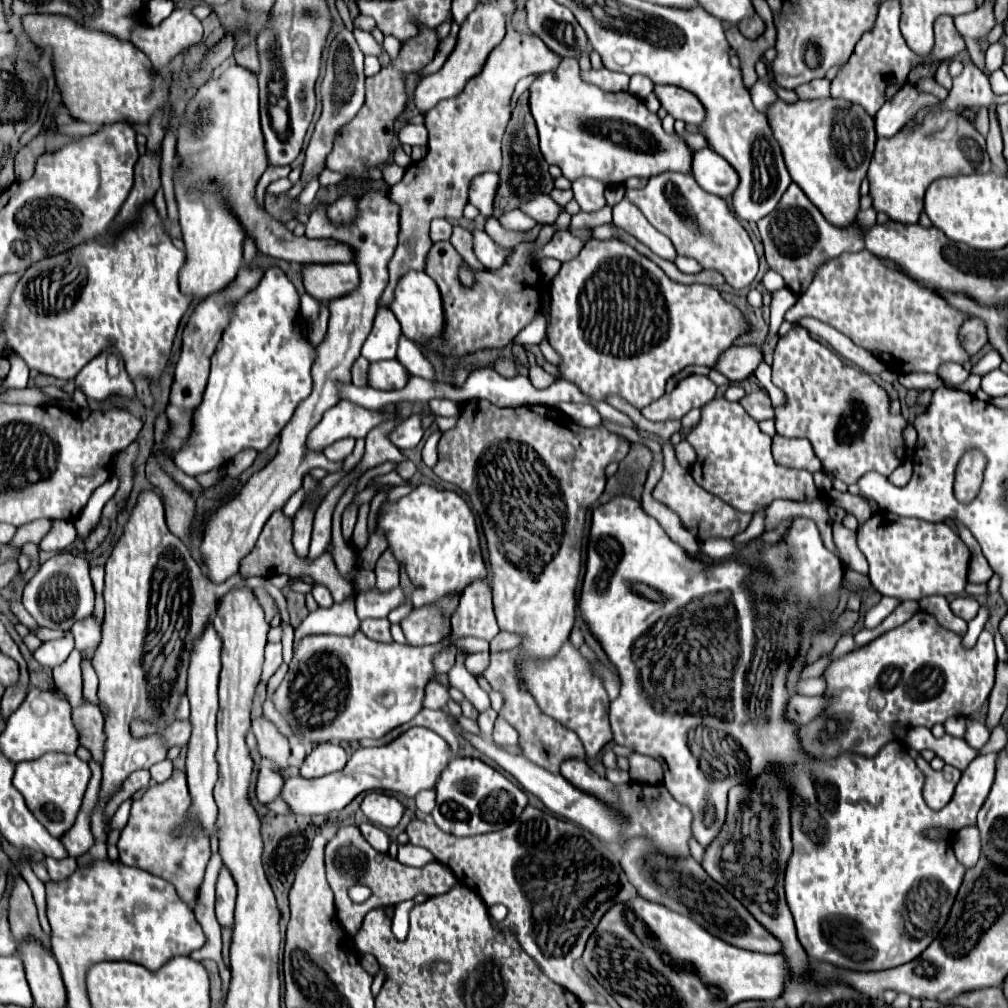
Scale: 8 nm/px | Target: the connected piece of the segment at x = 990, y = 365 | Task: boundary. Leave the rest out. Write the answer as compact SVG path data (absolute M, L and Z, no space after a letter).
M992 349L992 351L988 351L988 353L970 369L970 373L974 373L974 375L986 375L986 373L990 373L992 369L998 369L1000 363L1002 363L1000 355Z

